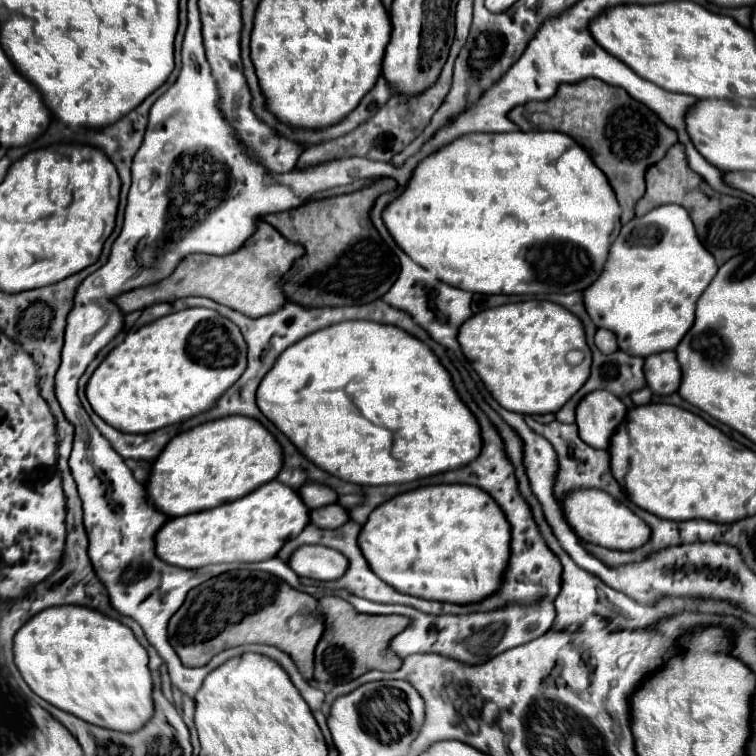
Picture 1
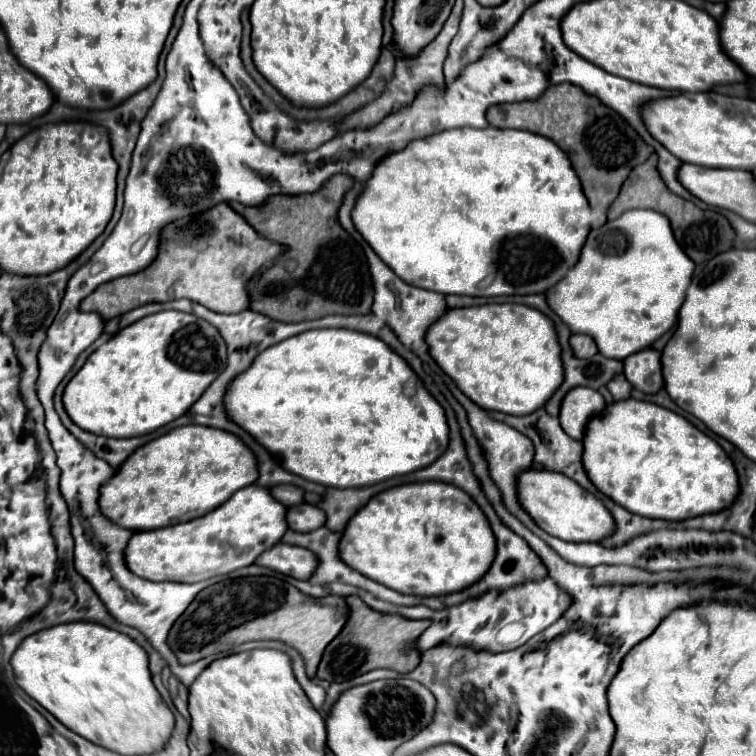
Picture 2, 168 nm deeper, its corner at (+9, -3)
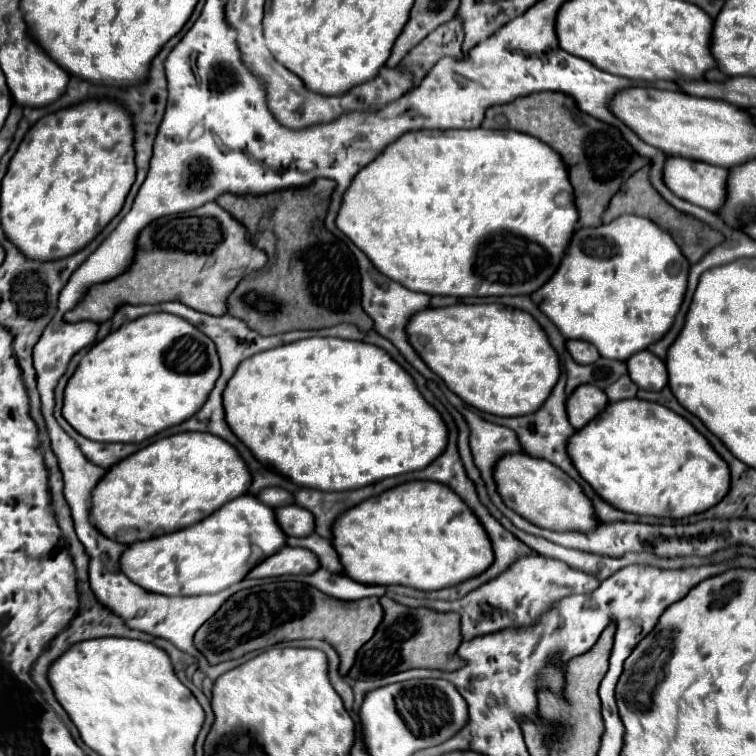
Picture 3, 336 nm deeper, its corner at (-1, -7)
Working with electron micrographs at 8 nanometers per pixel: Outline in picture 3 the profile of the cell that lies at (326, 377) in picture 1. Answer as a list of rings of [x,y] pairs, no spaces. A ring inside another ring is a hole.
[[[306,338],[306,340],[298,340],[292,344],[284,344],[280,348],[250,356],[248,360],[244,360],[244,364],[240,364],[240,368],[234,372],[234,376],[230,378],[230,382],[224,390],[224,414],[226,414],[226,422],[232,428],[232,432],[238,436],[240,442],[244,442],[248,446],[248,450],[254,454],[254,458],[262,466],[278,472],[280,476],[288,478],[296,486],[316,488],[316,490],[324,490],[324,492],[354,490],[354,488],[362,488],[362,486],[380,482],[390,476],[422,470],[444,452],[446,440],[448,440],[446,424],[442,422],[440,414],[422,398],[412,376],[408,372],[404,372],[404,368],[400,364],[396,364],[378,346],[354,342],[354,340],[340,340],[340,338]]]

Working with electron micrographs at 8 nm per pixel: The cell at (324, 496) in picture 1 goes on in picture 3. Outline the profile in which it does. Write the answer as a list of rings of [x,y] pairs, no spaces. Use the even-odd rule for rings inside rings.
[[[264,488],[258,492],[258,500],[262,500],[262,504],[266,504],[270,508],[292,504],[292,496],[284,488]]]

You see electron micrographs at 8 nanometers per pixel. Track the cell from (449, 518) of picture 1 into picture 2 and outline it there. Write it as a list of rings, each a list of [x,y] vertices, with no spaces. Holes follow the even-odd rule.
[[[446,482],[402,484],[376,494],[352,516],[340,540],[340,556],[362,576],[396,592],[412,596],[446,596],[468,588],[474,580],[484,576],[486,568],[490,568],[490,560],[494,560],[494,532],[490,532],[490,522],[478,504],[474,504],[466,492],[458,490],[458,486]]]

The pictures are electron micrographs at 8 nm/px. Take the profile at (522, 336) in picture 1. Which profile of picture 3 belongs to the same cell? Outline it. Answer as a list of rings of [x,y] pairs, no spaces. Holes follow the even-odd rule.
[[[454,304],[424,308],[406,326],[408,342],[466,404],[496,416],[536,412],[560,376],[558,354],[540,324],[524,310],[502,304]]]

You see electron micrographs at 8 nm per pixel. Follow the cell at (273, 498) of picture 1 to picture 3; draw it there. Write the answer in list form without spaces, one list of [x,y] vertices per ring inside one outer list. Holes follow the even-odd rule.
[[[244,494],[194,526],[130,544],[120,556],[120,570],[148,592],[164,596],[216,594],[244,580],[256,564],[284,546],[286,536],[276,524],[274,510],[256,496]]]

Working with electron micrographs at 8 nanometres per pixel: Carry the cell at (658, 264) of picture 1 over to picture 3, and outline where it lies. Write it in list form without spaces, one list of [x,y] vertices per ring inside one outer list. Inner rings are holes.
[[[624,214],[614,218],[610,224],[576,230],[564,252],[564,260],[556,270],[556,276],[552,276],[552,280],[548,280],[540,292],[532,292],[530,298],[538,310],[552,320],[566,340],[586,340],[594,344],[604,358],[628,360],[632,354],[658,342],[674,324],[674,316],[686,292],[688,268],[688,260],[682,256],[668,232],[660,230],[648,218]]]

